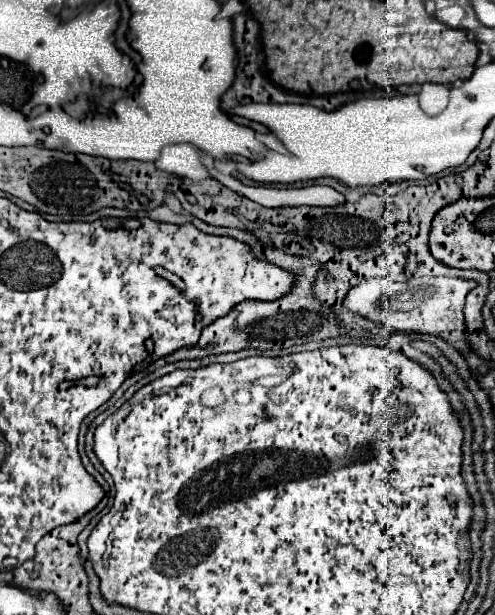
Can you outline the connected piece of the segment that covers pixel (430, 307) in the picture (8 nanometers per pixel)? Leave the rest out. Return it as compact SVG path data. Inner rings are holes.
M373 277L361 281L347 293L343 303L349 311L391 325L401 331L415 331L427 335L439 335L453 345L467 345L465 339L465 297L471 289L477 287L477 281L459 279L459 277L417 277L403 283L395 283L383 277Z

